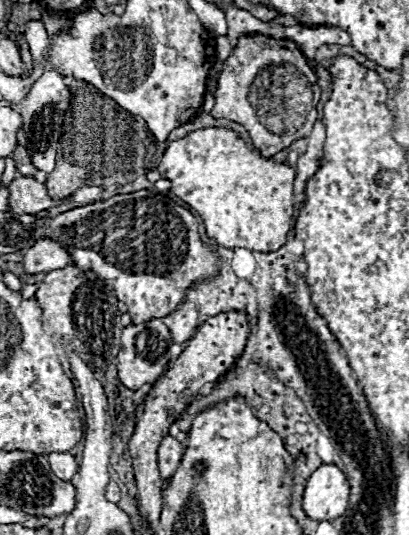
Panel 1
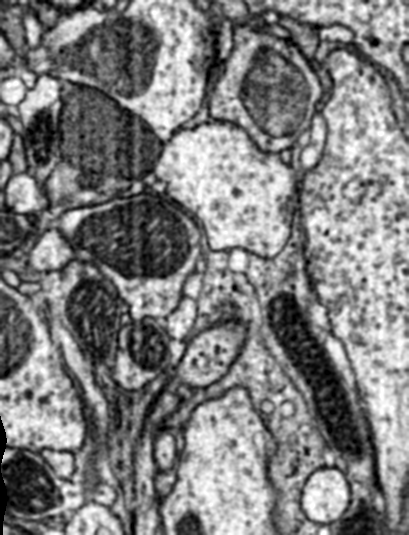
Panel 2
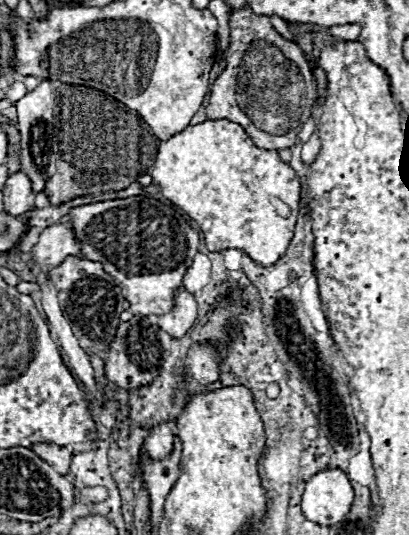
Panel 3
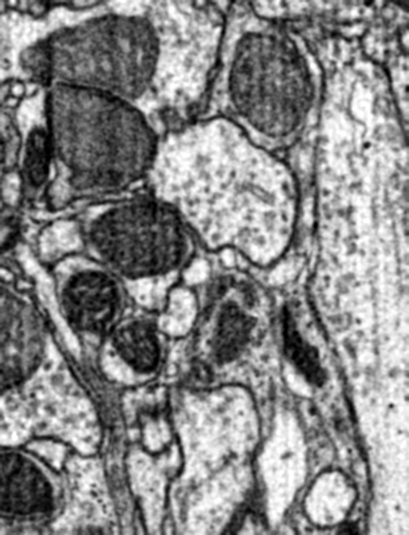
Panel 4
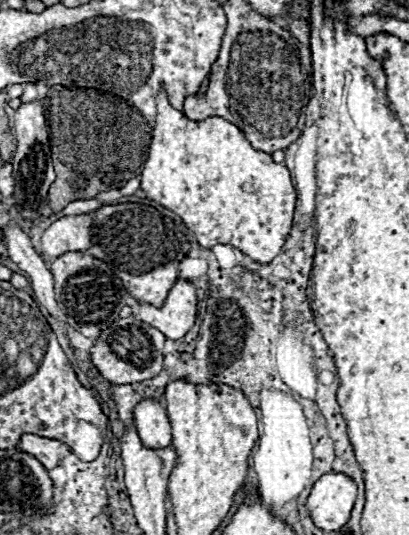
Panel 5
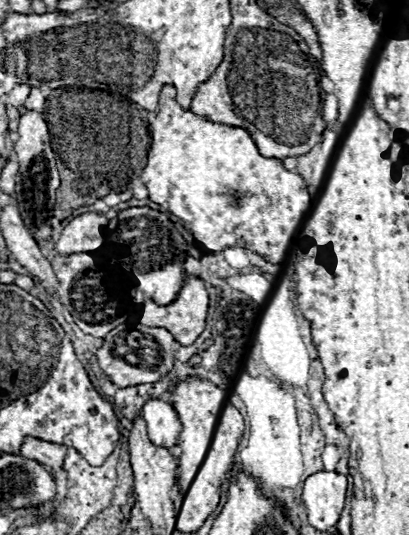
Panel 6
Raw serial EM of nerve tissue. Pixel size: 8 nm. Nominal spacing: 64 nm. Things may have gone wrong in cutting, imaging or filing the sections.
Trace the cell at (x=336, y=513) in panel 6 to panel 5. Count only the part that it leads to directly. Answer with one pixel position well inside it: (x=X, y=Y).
(x=331, y=503)

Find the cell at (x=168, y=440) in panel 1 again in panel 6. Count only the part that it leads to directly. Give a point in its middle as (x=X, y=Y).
(x=164, y=428)

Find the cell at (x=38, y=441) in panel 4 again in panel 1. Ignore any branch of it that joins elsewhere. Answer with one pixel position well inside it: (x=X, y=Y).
(x=64, y=465)

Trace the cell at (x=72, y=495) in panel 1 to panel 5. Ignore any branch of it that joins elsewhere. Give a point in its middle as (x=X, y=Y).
(x=11, y=481)

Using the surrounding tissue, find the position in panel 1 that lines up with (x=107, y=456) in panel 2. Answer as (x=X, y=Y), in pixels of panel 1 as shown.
(x=107, y=456)

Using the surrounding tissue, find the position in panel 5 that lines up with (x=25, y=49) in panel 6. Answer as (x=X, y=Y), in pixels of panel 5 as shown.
(x=21, y=47)

